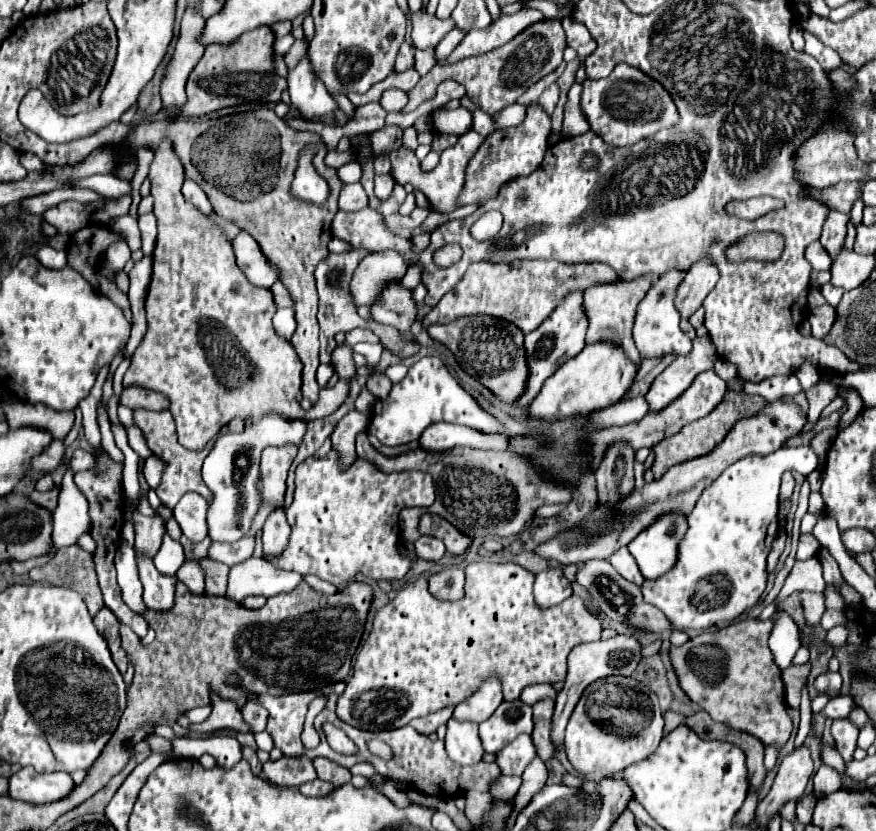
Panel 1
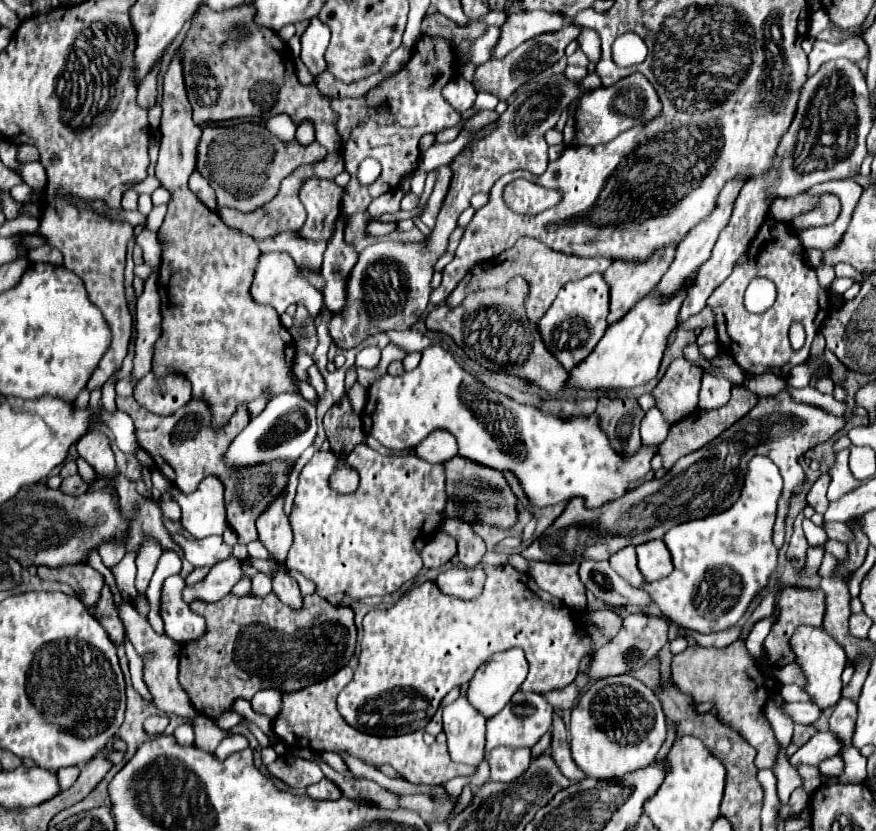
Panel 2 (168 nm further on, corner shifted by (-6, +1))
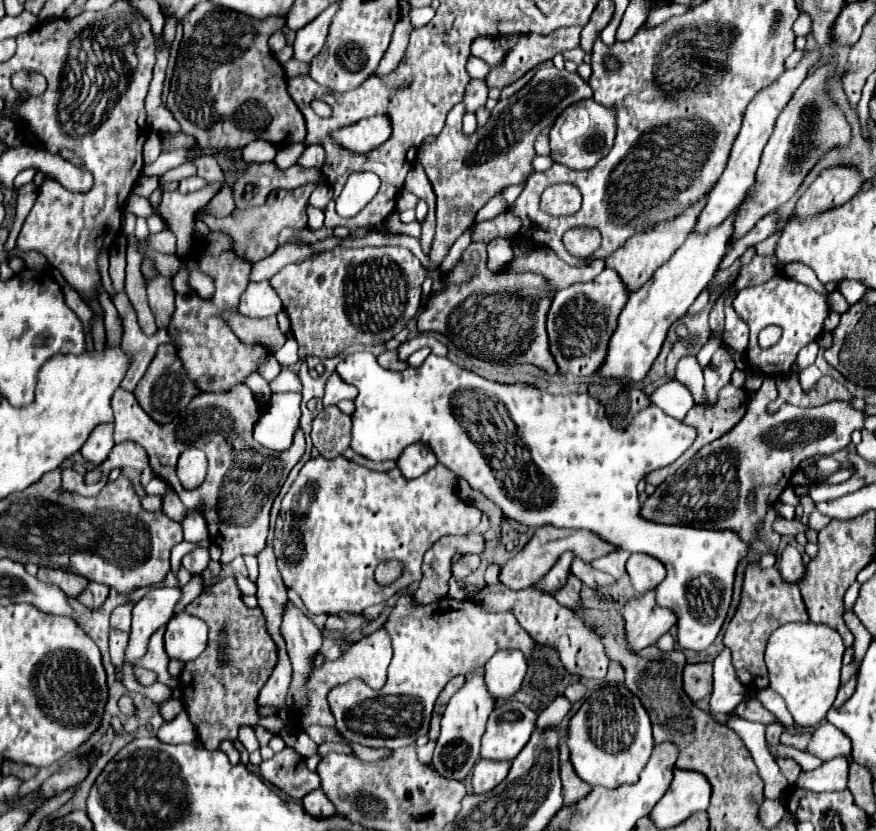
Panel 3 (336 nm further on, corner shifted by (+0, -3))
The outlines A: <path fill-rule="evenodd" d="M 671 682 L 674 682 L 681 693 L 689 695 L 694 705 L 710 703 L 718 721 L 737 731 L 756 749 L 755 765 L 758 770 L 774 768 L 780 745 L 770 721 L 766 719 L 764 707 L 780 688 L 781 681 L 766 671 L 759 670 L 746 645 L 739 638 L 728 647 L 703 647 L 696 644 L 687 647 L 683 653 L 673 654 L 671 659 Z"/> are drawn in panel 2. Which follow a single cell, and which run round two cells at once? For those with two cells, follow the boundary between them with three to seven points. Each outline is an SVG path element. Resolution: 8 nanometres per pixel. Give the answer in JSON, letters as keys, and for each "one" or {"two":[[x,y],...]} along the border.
{"A":"one"}

